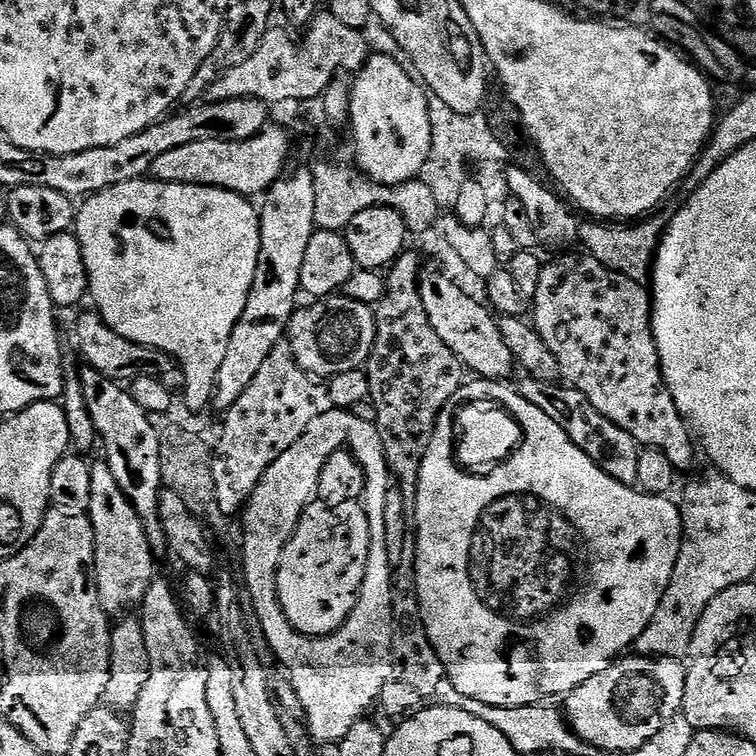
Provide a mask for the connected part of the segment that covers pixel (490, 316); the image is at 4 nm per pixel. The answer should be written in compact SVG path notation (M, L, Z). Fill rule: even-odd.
M423 271L418 278L419 297L430 324L442 342L477 377L486 380L505 381L515 369L516 363L501 334L495 315L483 304L465 296L442 272Z

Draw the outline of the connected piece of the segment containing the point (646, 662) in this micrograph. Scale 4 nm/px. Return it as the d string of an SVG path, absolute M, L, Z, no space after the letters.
M624 654L568 693L562 712L575 736L597 753L633 754L681 715L685 690L686 668L679 659Z

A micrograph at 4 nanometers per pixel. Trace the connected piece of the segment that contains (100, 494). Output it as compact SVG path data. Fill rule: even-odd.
M103 460L90 467L90 506L88 517L94 534L95 562L93 564L93 584L102 608L108 614L120 612L128 606L139 605L146 590L155 579L154 554L147 545L144 528L137 512L122 494L121 487L114 481L114 474Z

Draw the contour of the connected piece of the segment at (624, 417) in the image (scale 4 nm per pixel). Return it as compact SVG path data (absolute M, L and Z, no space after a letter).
M560 256L541 267L534 303L534 327L560 363L561 377L584 394L610 422L632 435L636 443L645 449L664 452L677 473L686 471L695 462L698 448L664 381L656 340L652 337L649 289L641 281L631 280L626 274L611 272L593 256Z

